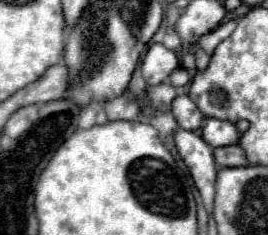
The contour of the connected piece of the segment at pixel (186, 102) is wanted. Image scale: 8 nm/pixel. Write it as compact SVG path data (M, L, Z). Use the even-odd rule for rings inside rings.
M178 95L172 101L172 113L174 113L178 125L188 131L196 131L204 123L204 115L200 113L196 103L188 95Z

